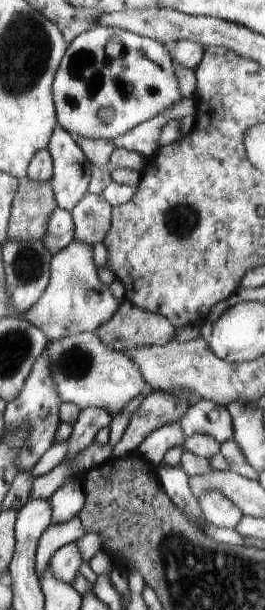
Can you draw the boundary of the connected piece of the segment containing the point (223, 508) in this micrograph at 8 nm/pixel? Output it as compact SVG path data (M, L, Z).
M206 492L197 498L196 503L201 507L203 516L208 524L219 528L235 530L245 513L222 492Z

